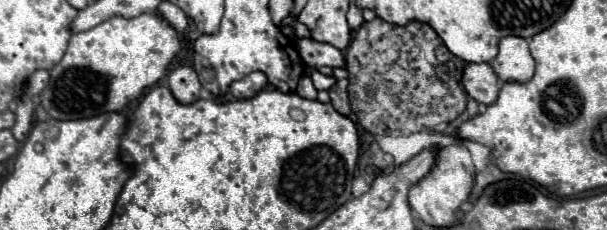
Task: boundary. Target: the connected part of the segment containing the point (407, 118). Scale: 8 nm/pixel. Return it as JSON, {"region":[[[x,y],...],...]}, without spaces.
{"region":[[[382,18],[364,22],[352,36],[346,50],[348,70],[348,96],[350,108],[356,114],[360,126],[366,132],[422,132],[432,130],[442,122],[452,122],[466,108],[466,90],[462,86],[464,64],[454,56],[444,42],[440,44],[438,34],[424,22],[410,22],[406,26],[394,26]]]}

